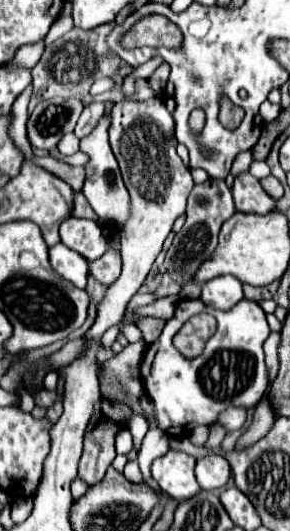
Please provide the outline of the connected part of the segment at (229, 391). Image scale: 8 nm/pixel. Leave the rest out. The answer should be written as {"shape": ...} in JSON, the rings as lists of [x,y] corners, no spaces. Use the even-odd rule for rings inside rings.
{"shape":[[[180,300],[176,304],[174,322],[168,320],[160,338],[148,348],[148,368],[144,366],[144,390],[154,402],[160,428],[168,436],[188,436],[198,424],[216,422],[218,414],[228,406],[252,408],[260,402],[268,388],[268,370],[264,364],[262,344],[270,328],[264,310],[252,300],[240,300],[234,308],[220,312],[200,300]],[[198,312],[208,312],[216,318],[216,334],[208,340],[204,352],[194,360],[186,360],[174,346],[172,336],[180,330],[180,320],[188,320]]]}

